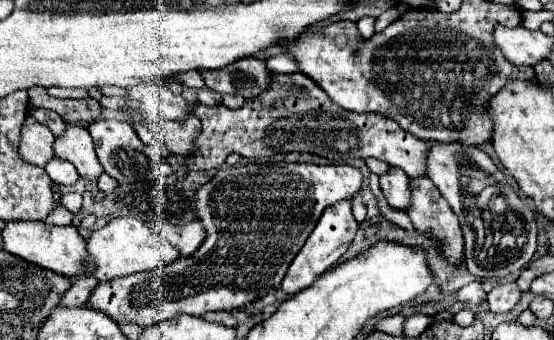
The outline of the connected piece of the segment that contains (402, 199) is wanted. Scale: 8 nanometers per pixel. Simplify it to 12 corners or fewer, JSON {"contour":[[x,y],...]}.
{"contour":[[393,167],[379,177],[389,207],[411,207],[409,181]]}

